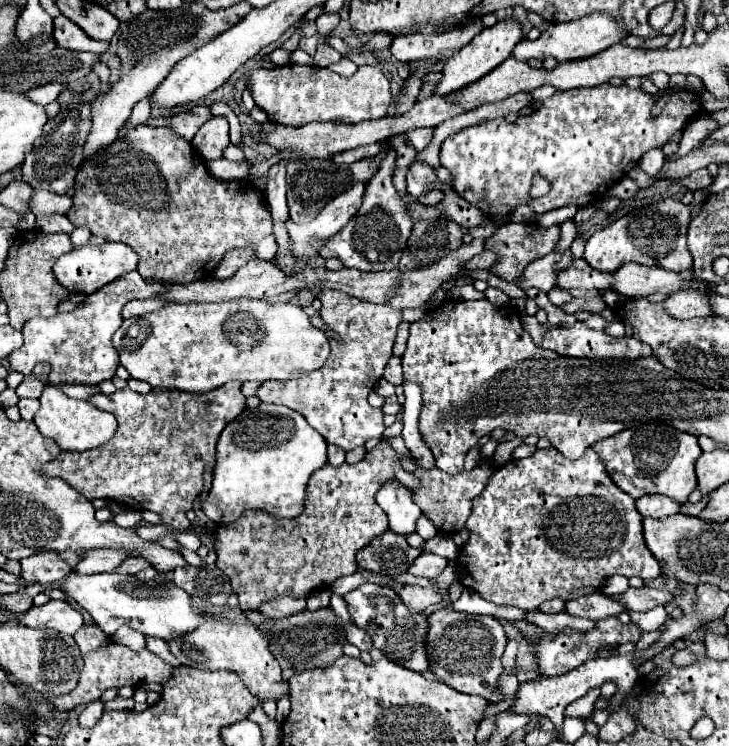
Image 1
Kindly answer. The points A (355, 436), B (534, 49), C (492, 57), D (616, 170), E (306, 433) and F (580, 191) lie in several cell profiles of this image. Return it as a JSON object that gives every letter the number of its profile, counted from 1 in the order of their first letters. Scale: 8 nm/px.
{"A":1,"B":2,"C":3,"D":4,"E":5,"F":4}

